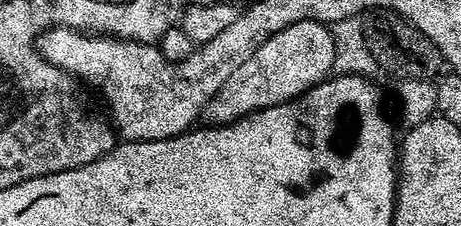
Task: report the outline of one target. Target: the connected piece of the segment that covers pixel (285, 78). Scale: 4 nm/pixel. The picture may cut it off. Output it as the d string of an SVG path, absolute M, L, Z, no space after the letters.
M315 19L297 21L270 35L255 50L253 57L249 57L249 61L245 61L245 65L235 70L233 77L221 85L218 95L206 105L206 122L211 125L232 123L254 111L288 103L322 83L332 74L334 66L335 50L330 26Z

